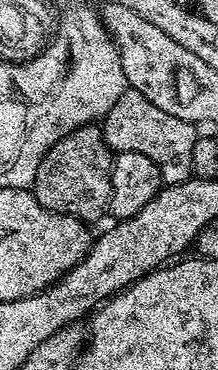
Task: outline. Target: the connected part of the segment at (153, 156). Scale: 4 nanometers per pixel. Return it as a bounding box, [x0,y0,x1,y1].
[103,88,199,186]

